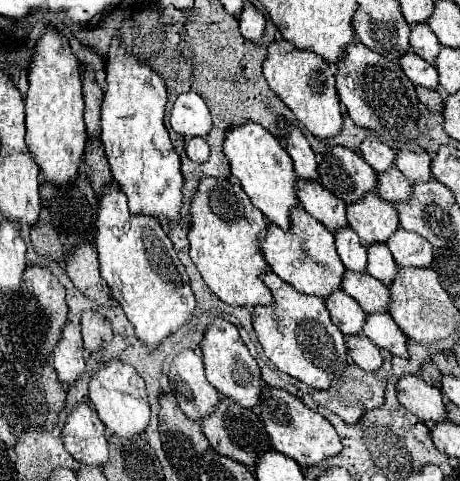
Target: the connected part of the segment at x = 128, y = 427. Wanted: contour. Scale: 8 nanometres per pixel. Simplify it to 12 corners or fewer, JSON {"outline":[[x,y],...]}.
{"outline":[[108,359],[88,397],[100,421],[136,437],[150,421],[144,379]]}

